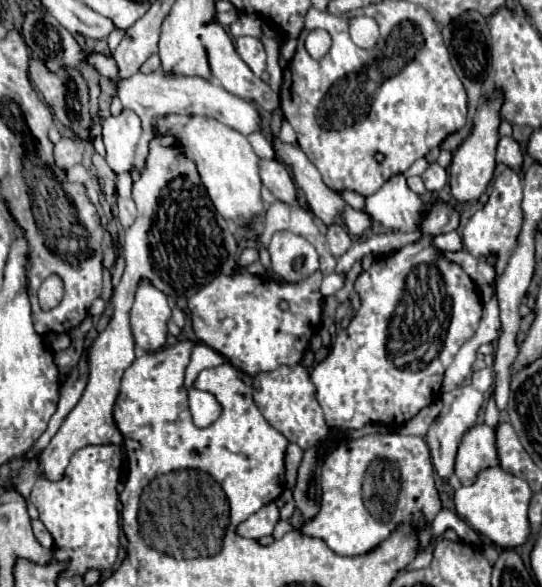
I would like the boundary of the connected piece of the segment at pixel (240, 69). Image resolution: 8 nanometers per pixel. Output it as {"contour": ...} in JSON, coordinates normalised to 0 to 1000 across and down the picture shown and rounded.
{"contour":[[[389,36],[389,83],[378,83],[382,87],[382,97],[386,97],[386,114],[389,114],[389,124],[393,131],[430,162],[445,165],[445,169],[456,169],[456,172],[467,172],[474,182],[489,186],[489,189],[507,189],[511,186],[511,162],[504,162],[500,148],[493,141],[485,141],[482,135],[474,135],[467,128],[467,121],[456,114],[456,107],[437,94],[434,80],[430,80],[430,70],[423,66],[419,53],[400,39],[400,36]]]}

